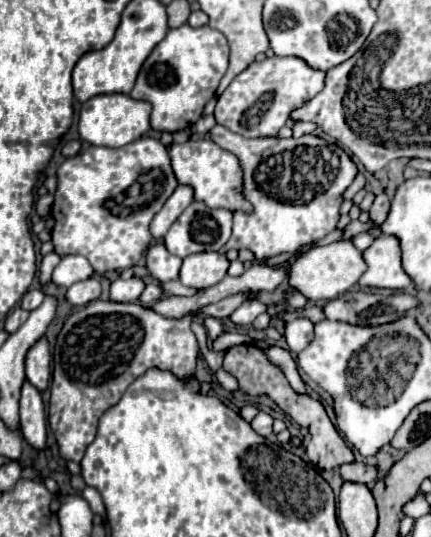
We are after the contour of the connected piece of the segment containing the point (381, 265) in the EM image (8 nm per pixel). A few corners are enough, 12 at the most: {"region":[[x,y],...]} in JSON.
{"region":[[377,237],[365,251],[361,287],[407,289],[399,239]]}

